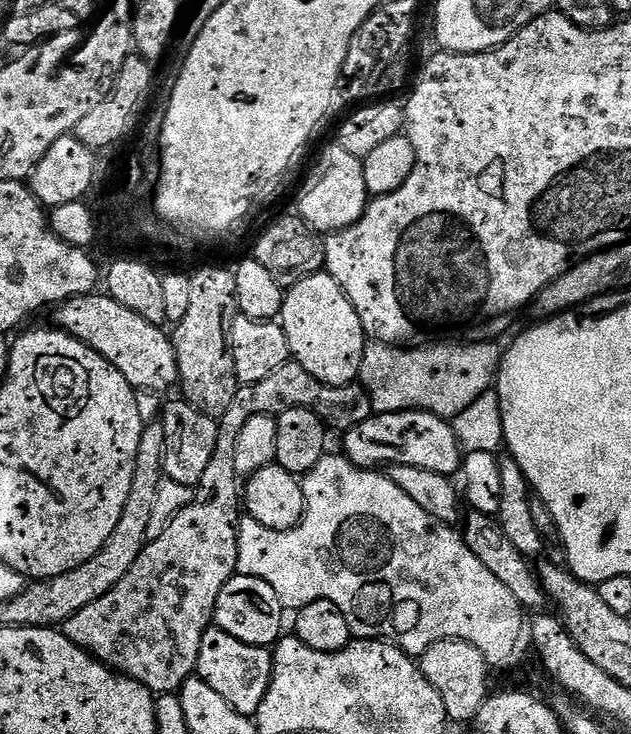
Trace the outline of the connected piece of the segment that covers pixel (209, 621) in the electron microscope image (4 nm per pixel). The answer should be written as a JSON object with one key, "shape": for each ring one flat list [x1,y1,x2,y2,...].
{"shape":[[233,415,231,417,232,425,229,428,221,427,216,437,216,449,214,450,214,458,210,462,210,466,206,466,206,474,200,479,198,485,198,495,191,501,171,521,170,528,172,533,168,536,164,548,160,548,157,552,144,551,138,558,138,562,130,570,130,574,126,574,126,578,118,587,110,594,106,594,97,604,91,604,86,610,80,612,74,618,70,618,68,623,63,625,62,632,65,632,67,639,75,644,77,648,81,648,83,652,87,652,94,660,99,660,105,668,119,674,121,677,127,678,134,684,140,685,141,688,148,689,153,694,176,694,184,687,188,680,193,679,196,672,196,663,198,662,198,654,202,650,202,640,204,635,210,631,214,624,216,614,216,603,222,594,224,588,229,587,233,583,232,575,235,577,238,572,238,554,240,553,240,522,242,519,242,484,239,484,236,463,234,462,234,454,236,453,236,439,240,434,240,429,244,427,245,417]]}

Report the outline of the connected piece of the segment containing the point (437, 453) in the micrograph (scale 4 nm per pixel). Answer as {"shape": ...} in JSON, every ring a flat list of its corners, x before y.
{"shape":[[431,412,380,414,352,431,344,440,344,448,348,451,346,460,361,470,416,468,447,478,455,477,455,472,457,475,461,471,462,449,455,427]]}

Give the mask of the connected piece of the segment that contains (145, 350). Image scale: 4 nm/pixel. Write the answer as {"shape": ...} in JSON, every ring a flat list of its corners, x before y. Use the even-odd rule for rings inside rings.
{"shape":[[93,294,69,302,59,309,56,320,68,336,83,344,90,352,96,352,130,386,144,392,168,392,177,387,180,379,176,351,172,336,157,325,126,310,107,294],[101,295,101,296,100,296],[144,391,144,392,143,392]]}

